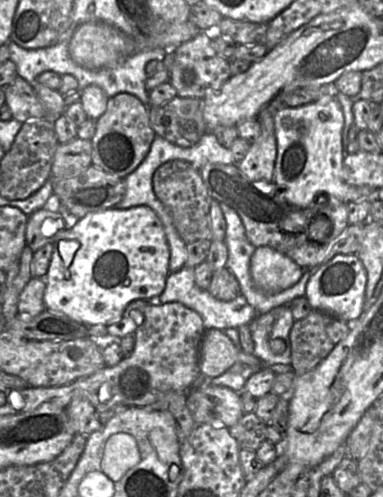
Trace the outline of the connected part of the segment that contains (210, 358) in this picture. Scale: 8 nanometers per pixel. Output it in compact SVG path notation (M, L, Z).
M206 330L200 345L200 372L207 377L218 377L236 363L242 362L261 370L262 362L253 354L238 349L222 330Z

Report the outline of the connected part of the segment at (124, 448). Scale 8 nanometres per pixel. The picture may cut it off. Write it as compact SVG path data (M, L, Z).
M127 433L111 435L107 441L100 469L110 480L120 480L140 461L140 451L134 436Z

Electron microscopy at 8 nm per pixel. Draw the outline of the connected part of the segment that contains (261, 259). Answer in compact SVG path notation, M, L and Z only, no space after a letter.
M258 247L250 259L254 285L267 294L279 293L299 281L304 269L271 247Z

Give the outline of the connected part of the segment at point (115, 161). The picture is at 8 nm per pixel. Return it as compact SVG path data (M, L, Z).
M128 93L110 97L105 112L96 120L95 134L91 139L92 165L119 178L125 178L144 160L154 137L148 106Z

